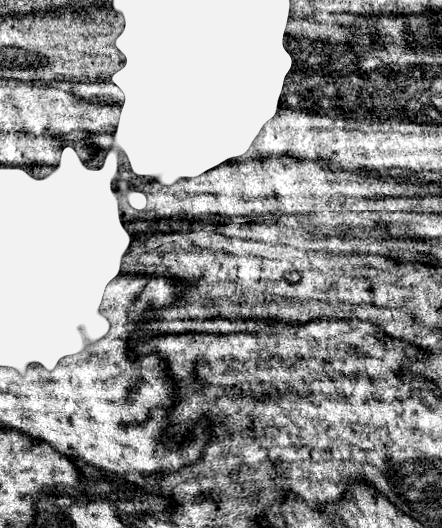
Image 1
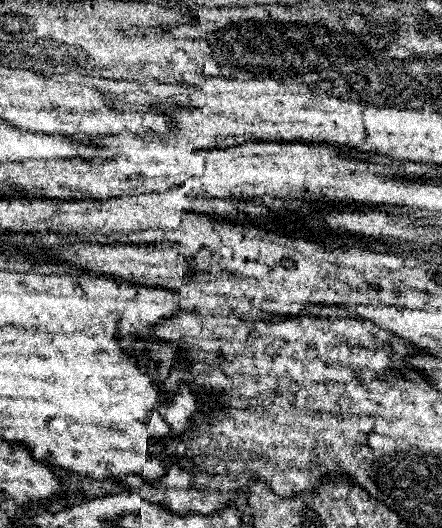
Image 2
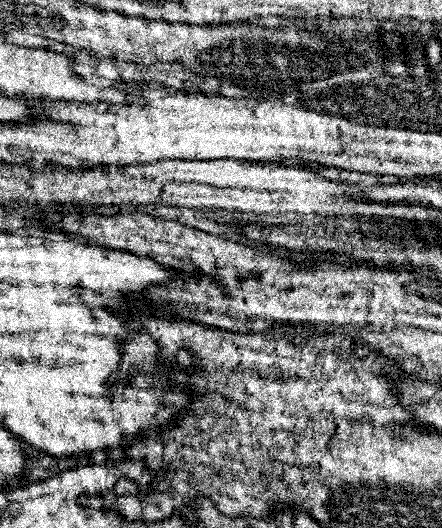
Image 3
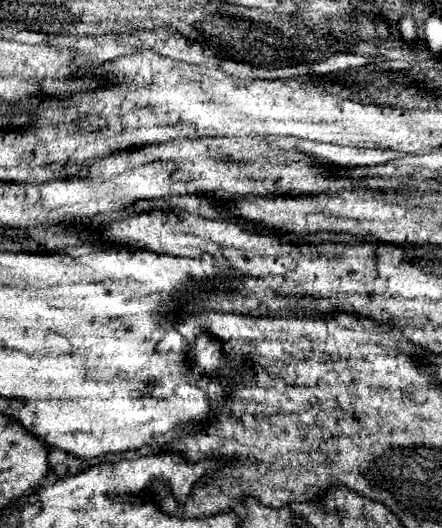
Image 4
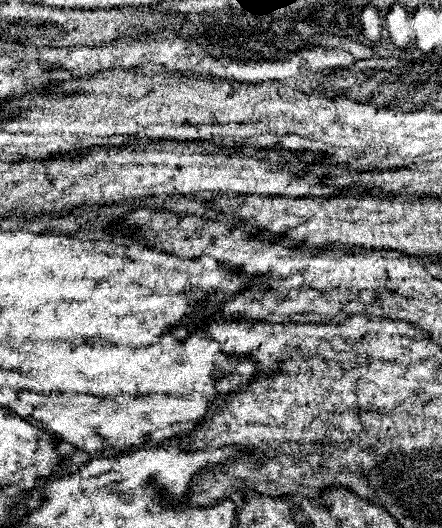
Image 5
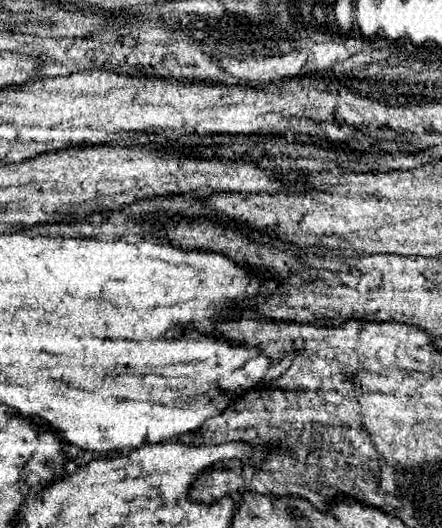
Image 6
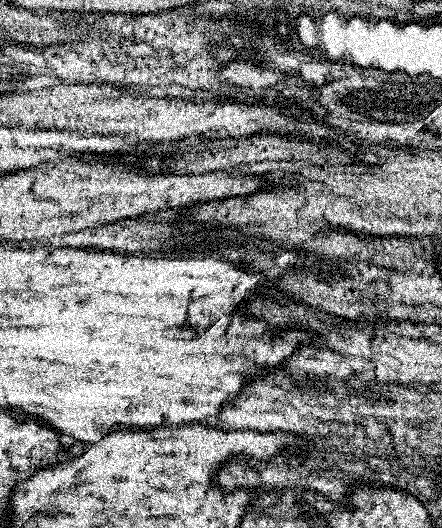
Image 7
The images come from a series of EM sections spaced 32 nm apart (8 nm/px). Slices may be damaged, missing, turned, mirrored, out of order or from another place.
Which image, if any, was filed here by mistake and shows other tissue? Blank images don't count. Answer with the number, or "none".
none

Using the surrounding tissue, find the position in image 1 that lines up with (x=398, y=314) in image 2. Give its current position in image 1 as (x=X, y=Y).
(x=411, y=320)

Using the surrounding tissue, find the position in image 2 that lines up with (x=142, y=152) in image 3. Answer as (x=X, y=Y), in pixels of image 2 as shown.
(x=166, y=175)

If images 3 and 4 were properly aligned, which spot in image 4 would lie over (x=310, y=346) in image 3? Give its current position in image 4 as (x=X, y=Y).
(x=319, y=323)

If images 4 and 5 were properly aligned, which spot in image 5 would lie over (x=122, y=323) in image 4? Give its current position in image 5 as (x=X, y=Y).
(x=107, y=324)

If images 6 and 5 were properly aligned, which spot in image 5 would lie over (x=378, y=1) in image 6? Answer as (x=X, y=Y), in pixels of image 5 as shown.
(x=384, y=11)

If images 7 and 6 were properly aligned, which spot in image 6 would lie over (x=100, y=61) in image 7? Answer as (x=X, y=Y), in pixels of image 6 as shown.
(x=96, y=52)

